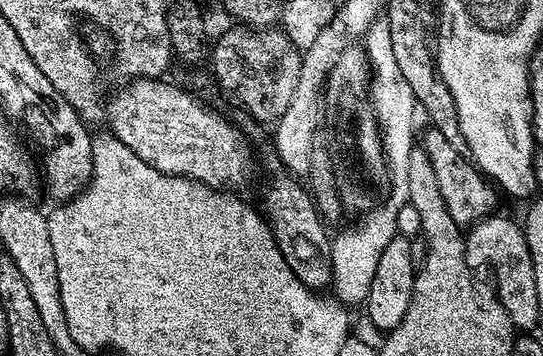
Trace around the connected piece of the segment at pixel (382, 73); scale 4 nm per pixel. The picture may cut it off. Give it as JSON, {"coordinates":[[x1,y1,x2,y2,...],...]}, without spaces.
{"coordinates":[[382,39,374,46,369,46,368,60,372,70,372,80,370,83,370,104,374,107,374,115,378,119,380,132,382,135,382,152,386,154,386,163,388,166,388,181,390,189,390,198,385,201,381,207,375,207,361,218,362,226,359,229,350,229,343,237,335,236,330,242,332,251,332,271,334,279,332,282,333,294,337,300,341,301,347,307,353,305,361,306,365,302,368,291,372,287,372,279,376,279,376,263,380,263,380,255,384,252,384,247,396,236,394,229,398,225,398,208,407,204,410,192,408,191,408,159,410,152,416,148,414,141,414,109,416,113,416,102,412,95,412,89,408,87,408,81,404,75,400,75,400,67,396,67,396,55,392,55,392,47,389,40]]}

